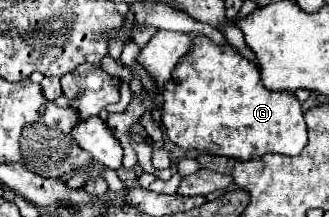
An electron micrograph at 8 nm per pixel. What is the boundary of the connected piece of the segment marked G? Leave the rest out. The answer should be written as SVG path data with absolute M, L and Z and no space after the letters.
M196 36L192 40L188 54L174 66L174 72L166 82L162 98L164 98L162 124L166 128L166 134L176 146L184 150L198 150L238 160L252 160L268 152L296 156L304 150L308 140L298 98L288 92L266 90L262 86L258 68L250 60L240 56L232 46L228 48L212 44L206 36Z

